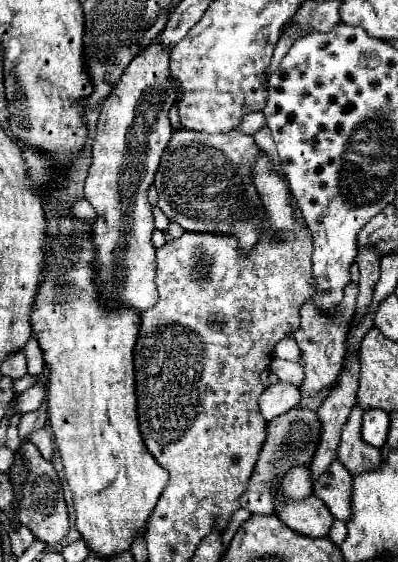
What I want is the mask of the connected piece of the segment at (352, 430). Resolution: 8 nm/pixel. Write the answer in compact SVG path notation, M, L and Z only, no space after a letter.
M355 405L347 417L347 423L343 425L341 431L341 443L337 449L339 461L349 469L351 475L363 473L367 469L373 469L379 465L381 451L375 449L373 445L367 445L361 437L361 419L363 419L363 409Z

